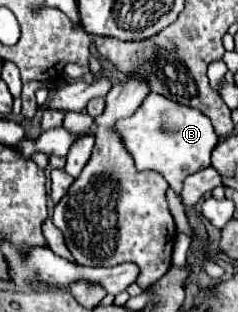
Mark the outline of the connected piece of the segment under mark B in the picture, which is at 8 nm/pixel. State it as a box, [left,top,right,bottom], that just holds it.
[114,93,218,201]

